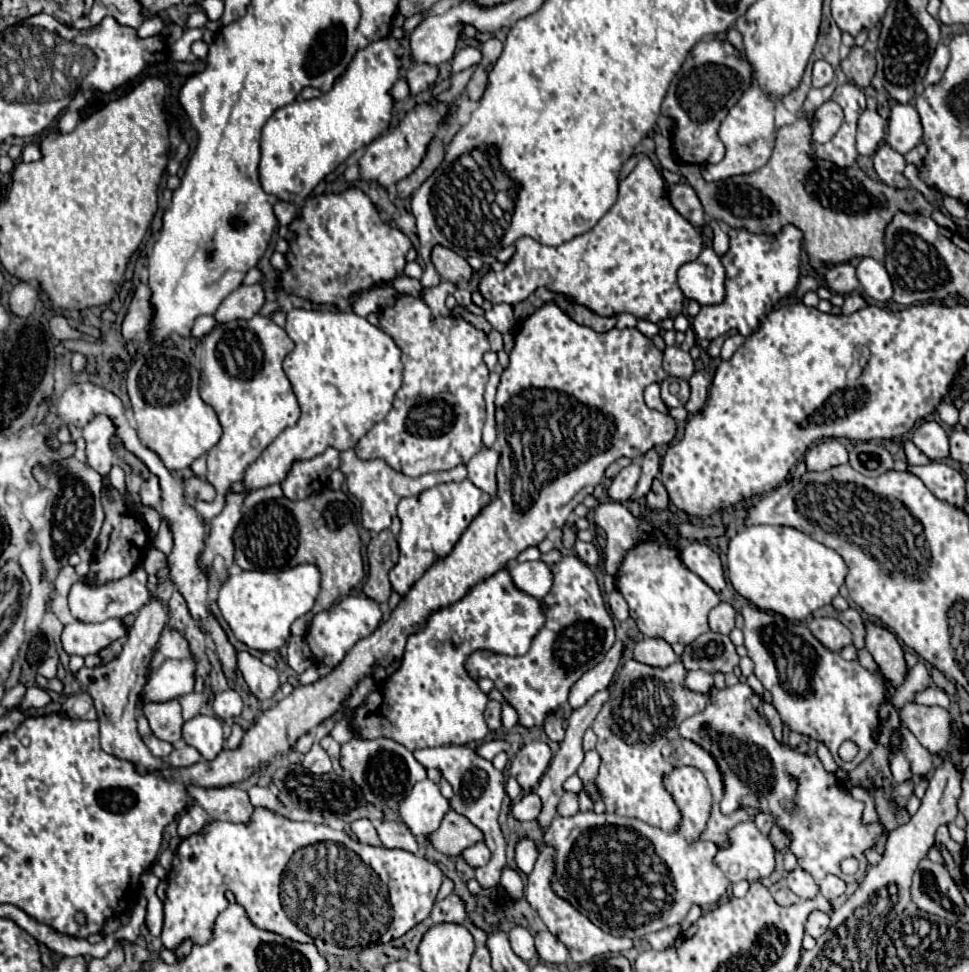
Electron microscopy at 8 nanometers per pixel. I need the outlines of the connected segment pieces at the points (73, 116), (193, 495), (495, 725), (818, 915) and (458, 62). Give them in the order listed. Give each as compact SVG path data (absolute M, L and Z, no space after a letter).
M67 111L63 117L61 117L61 121L59 121L59 131L61 133L69 133L69 131L73 131L75 129L75 125L79 123L79 119L81 119L81 113L79 111Z
M189 477L185 479L185 491L189 499L201 499L201 501L213 501L215 499L215 487L207 479Z
M489 701L485 709L485 719L491 731L497 731L501 727L501 703L499 701Z
M811 911L807 921L805 921L805 933L811 935L813 939L821 937L825 933L825 929L829 927L829 915L823 911Z
M463 47L461 51L455 53L453 57L453 71L461 71L471 67L473 63L479 63L481 59L481 49L479 47Z

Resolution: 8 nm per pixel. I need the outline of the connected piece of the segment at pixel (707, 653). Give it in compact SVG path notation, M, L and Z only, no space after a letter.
M705 633L695 643L687 645L681 657L687 671L703 669L707 673L729 673L739 665L739 655L733 641L721 633Z

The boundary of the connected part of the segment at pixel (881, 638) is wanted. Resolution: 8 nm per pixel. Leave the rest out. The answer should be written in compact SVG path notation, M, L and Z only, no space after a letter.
M863 621L865 625L865 649L875 657L875 663L883 671L885 679L893 685L899 687L905 677L907 677L907 665L903 659L903 649L897 641L897 637L885 629L879 627L871 621Z

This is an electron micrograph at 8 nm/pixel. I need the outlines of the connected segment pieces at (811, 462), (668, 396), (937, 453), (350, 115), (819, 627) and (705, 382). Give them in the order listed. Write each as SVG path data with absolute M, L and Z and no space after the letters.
M835 438L825 439L805 453L807 471L827 471L843 463L847 463L847 449Z
M665 379L665 381L661 383L661 399L665 401L667 407L679 407L681 401L679 401L677 395L673 395L673 393L669 391L669 385L671 385L671 379Z
M925 421L919 429L915 429L913 443L933 461L941 461L949 457L947 431L935 421Z
M391 37L367 45L355 53L331 91L317 99L297 99L269 117L261 135L259 181L263 191L281 201L303 205L327 173L389 127L393 99L387 91L399 73L397 47L399 41Z
M833 617L809 619L807 627L831 651L839 651L841 647L845 647L853 641L851 631L839 619L833 619Z
M707 371L693 373L693 377L689 379L691 397L689 397L689 401L685 403L685 409L687 409L689 413L697 413L697 411L703 407L703 403L705 403L705 399L707 399L707 387L709 387L709 383L711 383L711 377L709 377Z

